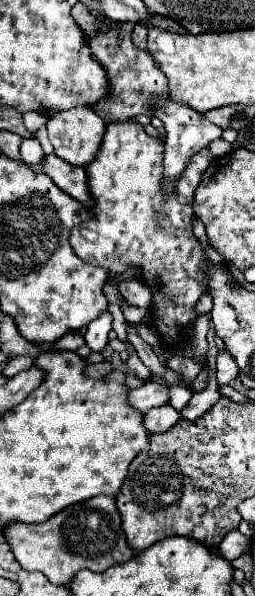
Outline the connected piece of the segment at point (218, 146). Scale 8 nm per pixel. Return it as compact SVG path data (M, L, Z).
M215 139L211 145L209 145L209 153L213 153L213 157L223 157L225 153L231 153L233 147L231 143L227 143L225 139Z

